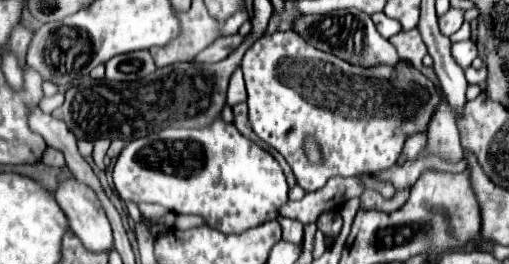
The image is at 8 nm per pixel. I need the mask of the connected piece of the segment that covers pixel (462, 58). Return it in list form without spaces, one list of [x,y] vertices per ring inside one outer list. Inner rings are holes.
[[[472,40],[452,44],[452,58],[458,62],[460,68],[466,70],[472,64],[472,60],[476,58],[476,44]]]

